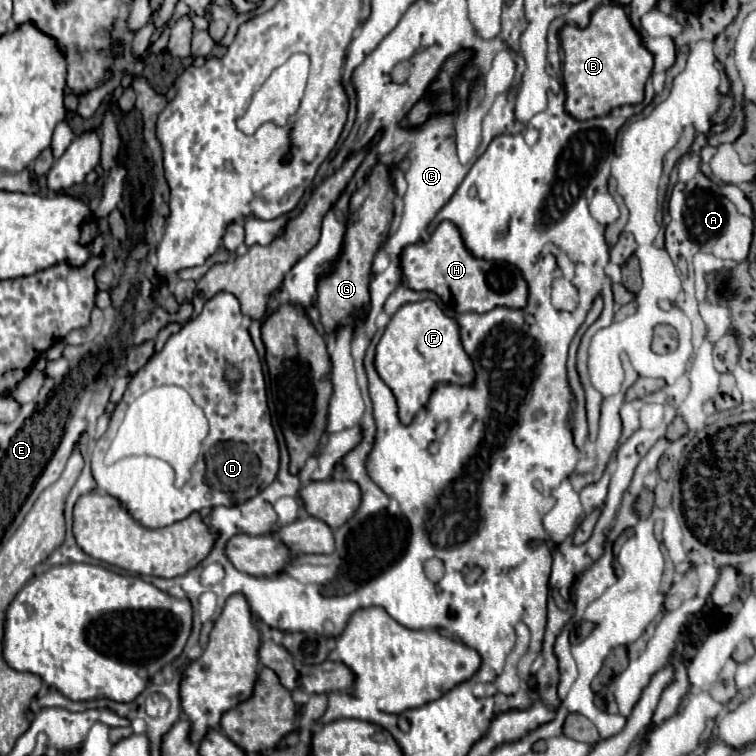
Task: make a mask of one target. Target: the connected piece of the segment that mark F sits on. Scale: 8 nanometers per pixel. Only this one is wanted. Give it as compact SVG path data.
M434 300L404 304L390 318L376 346L374 368L396 398L398 418L402 424L412 422L416 412L428 402L430 390L436 382L470 384L474 378L472 360L460 344L458 322L448 318Z

